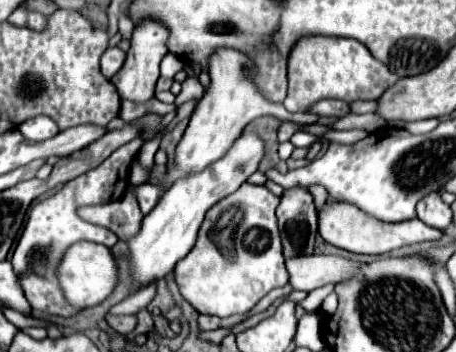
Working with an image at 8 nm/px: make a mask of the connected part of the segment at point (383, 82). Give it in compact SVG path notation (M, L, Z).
M311 35L293 45L287 63L287 77L289 91L283 105L291 113L307 111L309 105L321 99L341 99L347 103L357 99L379 99L379 95L399 79L357 39L325 35Z

